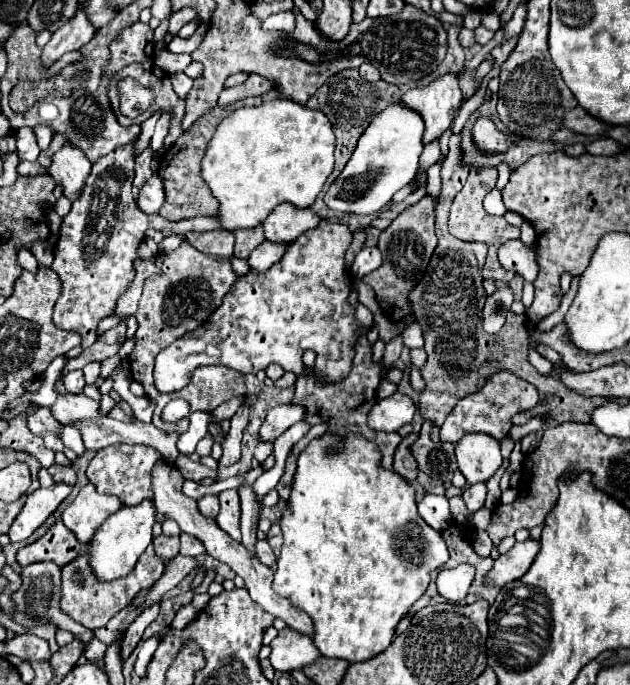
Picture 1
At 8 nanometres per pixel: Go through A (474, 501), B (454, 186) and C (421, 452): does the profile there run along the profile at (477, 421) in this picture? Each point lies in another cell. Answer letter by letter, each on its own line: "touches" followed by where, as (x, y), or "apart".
A: apart
B: touches (487, 381)
C: touches (446, 441)

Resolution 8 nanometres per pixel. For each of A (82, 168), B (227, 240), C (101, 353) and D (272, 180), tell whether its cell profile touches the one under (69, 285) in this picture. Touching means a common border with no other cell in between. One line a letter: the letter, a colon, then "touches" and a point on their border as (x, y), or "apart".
A: touches (84, 183)
B: touches (201, 230)
C: touches (92, 344)
D: touches (219, 221)

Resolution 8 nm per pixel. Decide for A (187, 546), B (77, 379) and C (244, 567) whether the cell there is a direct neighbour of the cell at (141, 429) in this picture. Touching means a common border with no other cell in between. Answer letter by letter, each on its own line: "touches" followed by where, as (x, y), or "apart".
A: apart
B: apart
C: touches (168, 460)

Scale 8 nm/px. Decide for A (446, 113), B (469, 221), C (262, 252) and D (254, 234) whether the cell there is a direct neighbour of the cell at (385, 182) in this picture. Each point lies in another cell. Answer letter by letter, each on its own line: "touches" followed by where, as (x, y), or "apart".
A: touches (420, 115)
B: apart
C: apart
D: apart

